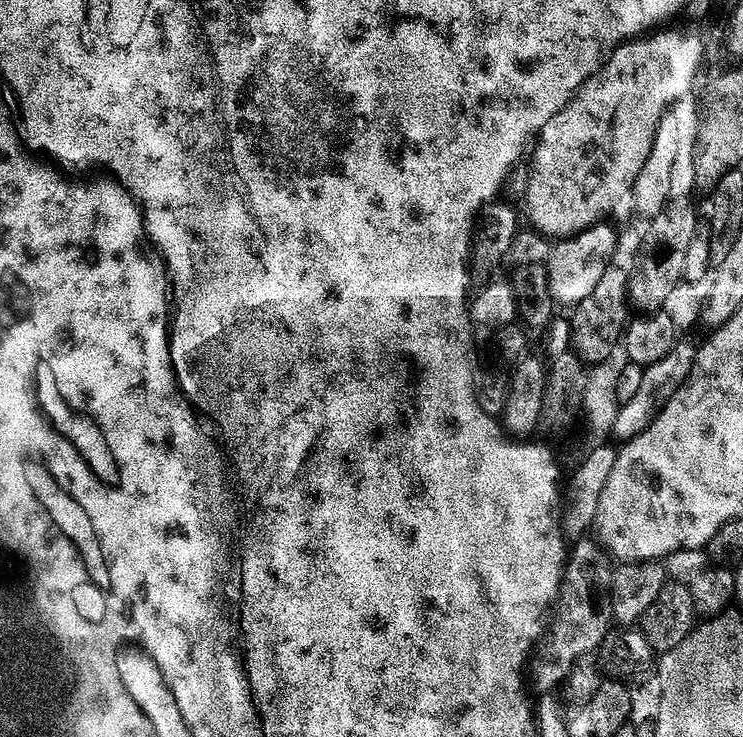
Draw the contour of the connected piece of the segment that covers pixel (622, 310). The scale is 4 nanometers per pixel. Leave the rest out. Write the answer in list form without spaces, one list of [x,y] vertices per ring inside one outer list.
[[[610,266],[598,278],[598,286],[580,304],[575,305],[573,316],[570,316],[571,347],[585,365],[600,364],[621,343],[624,329],[629,323],[630,305],[628,303],[629,269]]]

